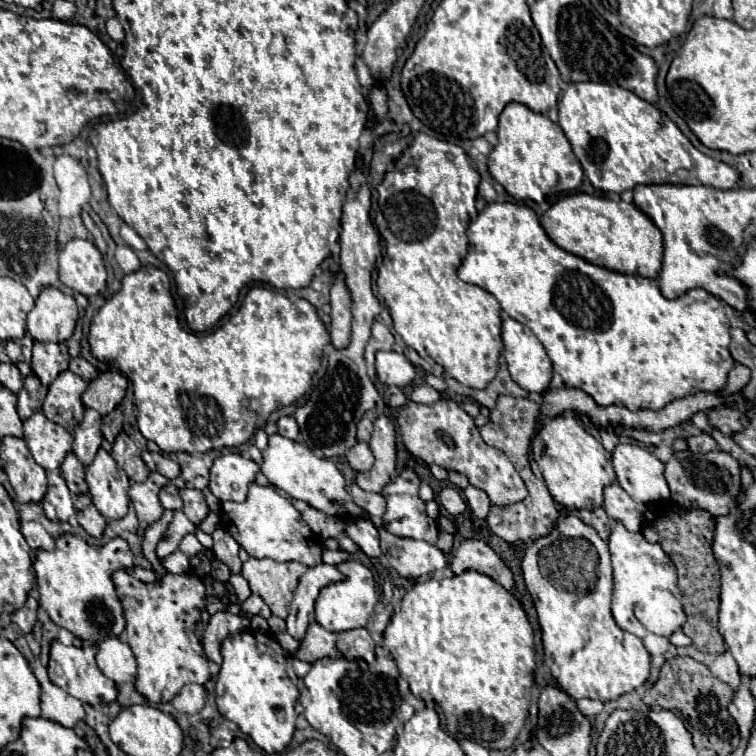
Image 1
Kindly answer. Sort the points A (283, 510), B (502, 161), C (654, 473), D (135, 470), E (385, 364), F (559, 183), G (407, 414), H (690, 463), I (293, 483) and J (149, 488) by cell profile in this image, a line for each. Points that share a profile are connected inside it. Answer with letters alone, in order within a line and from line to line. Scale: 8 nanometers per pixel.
A
B F
C
D
E
G
H
I
J

